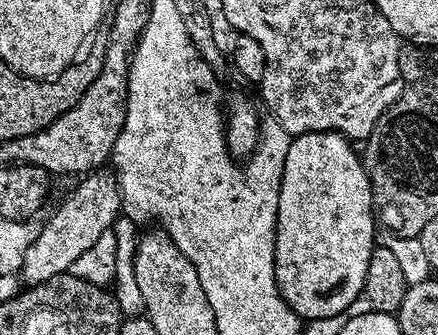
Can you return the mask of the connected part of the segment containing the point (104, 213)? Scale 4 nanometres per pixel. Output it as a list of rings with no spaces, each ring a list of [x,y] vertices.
[[[90,172],[84,177],[80,179],[81,182],[78,184],[77,187],[73,190],[73,195],[70,196],[69,199],[66,200],[65,203],[62,204],[61,207],[58,208],[57,211],[54,212],[53,215],[49,218],[49,223],[46,224],[45,227],[42,228],[41,231],[36,231],[35,237],[30,241],[29,247],[27,248],[27,252],[25,253],[25,259],[23,260],[23,264],[21,265],[19,274],[22,279],[24,277],[26,278],[26,283],[28,283],[29,286],[38,286],[41,282],[46,282],[47,280],[51,280],[56,274],[63,274],[69,271],[71,266],[74,264],[75,260],[79,259],[79,256],[83,255],[83,252],[86,252],[87,249],[91,248],[92,245],[95,244],[97,239],[99,239],[100,236],[103,235],[103,233],[107,232],[111,229],[114,222],[117,221],[119,215],[122,213],[121,208],[121,188],[118,185],[117,176],[116,173],[108,172],[109,174],[101,174],[105,172]]]

